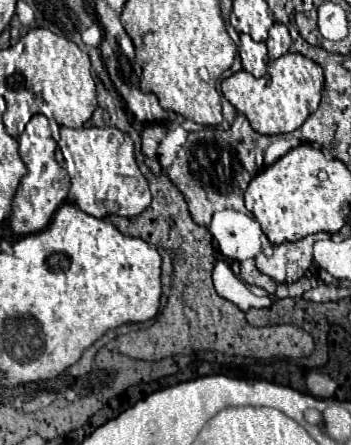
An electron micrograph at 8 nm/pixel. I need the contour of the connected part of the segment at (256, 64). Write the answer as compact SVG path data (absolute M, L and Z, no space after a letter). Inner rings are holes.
M241 34L239 44L239 56L243 62L243 68L251 72L255 78L261 78L267 70L267 46L265 42L255 42L249 34Z

